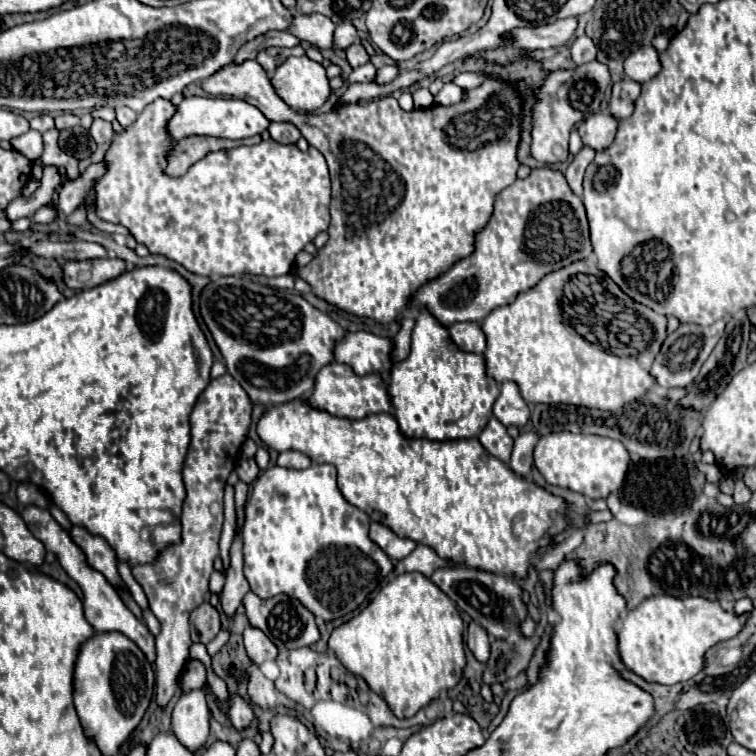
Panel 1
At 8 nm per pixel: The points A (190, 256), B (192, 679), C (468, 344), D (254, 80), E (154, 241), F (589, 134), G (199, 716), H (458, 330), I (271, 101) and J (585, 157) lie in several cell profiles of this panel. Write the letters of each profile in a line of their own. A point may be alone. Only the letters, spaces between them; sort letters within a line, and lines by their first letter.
A E
B
C H
D I
F
G
J

